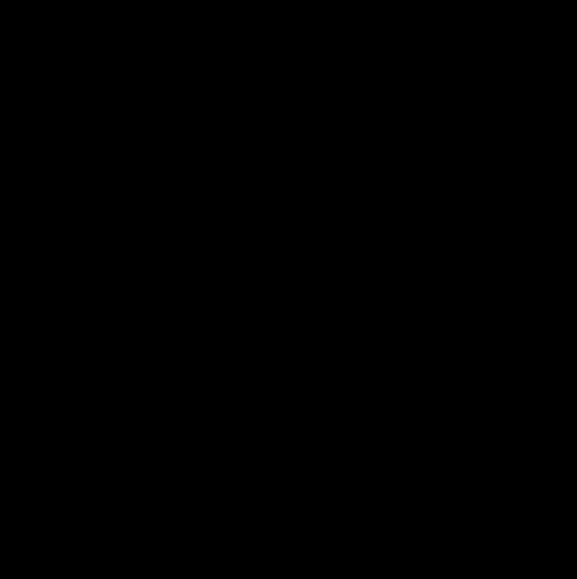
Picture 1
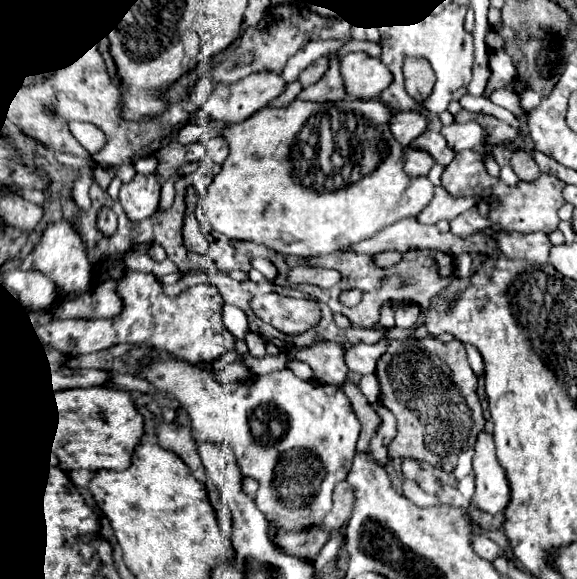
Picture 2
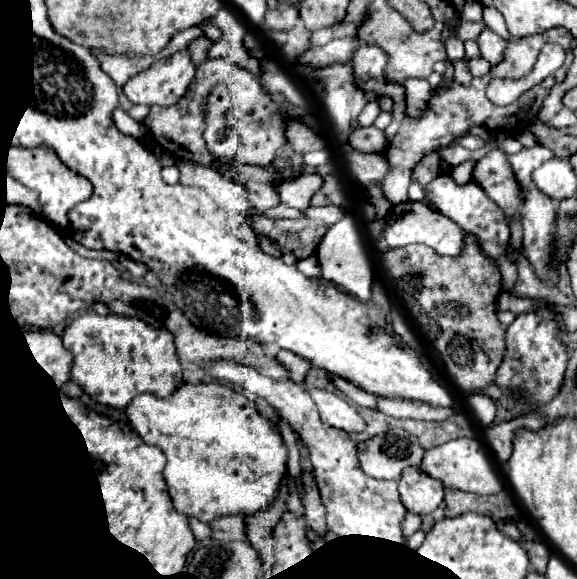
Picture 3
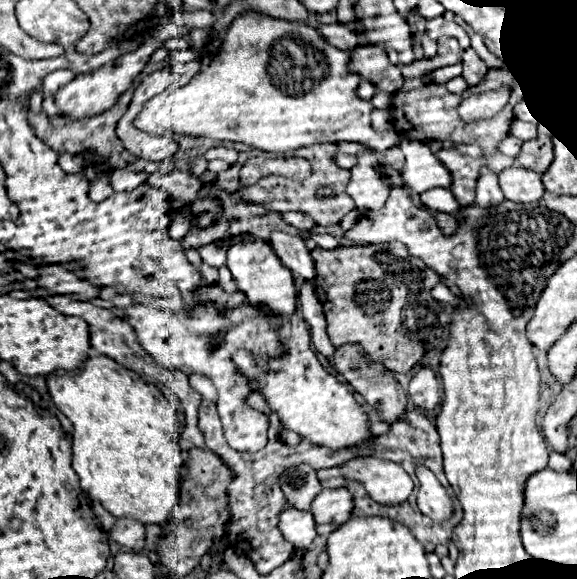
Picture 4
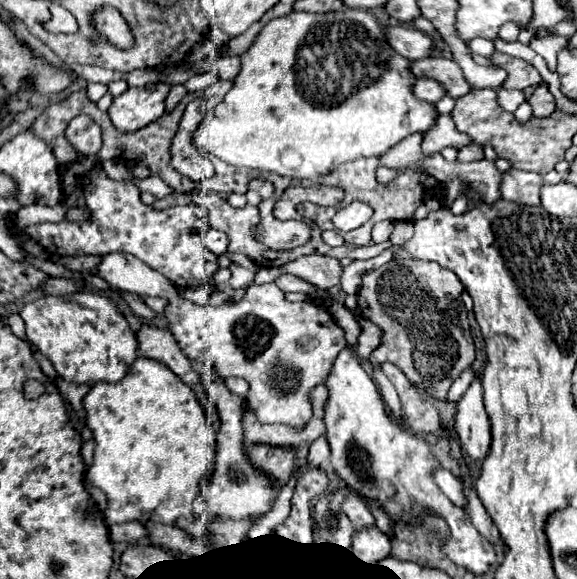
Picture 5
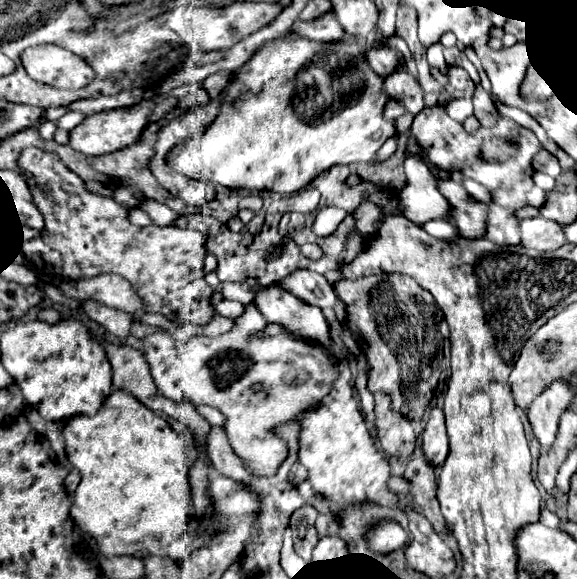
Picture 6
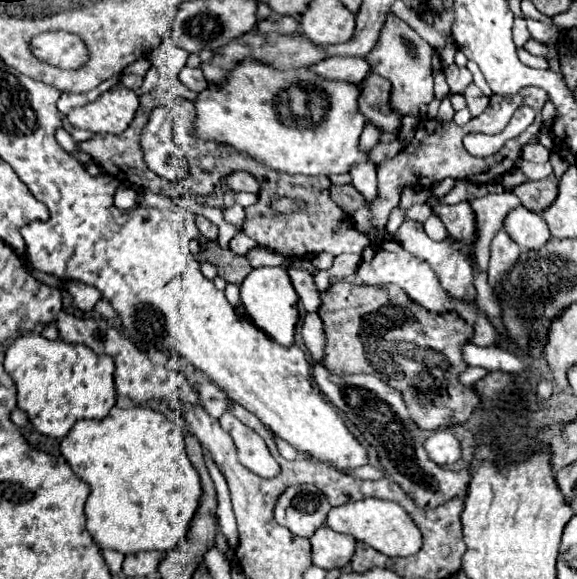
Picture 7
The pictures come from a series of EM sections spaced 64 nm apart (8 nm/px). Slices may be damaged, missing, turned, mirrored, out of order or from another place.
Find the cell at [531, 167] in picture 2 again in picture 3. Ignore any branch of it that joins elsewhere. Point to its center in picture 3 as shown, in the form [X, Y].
[491, 42]

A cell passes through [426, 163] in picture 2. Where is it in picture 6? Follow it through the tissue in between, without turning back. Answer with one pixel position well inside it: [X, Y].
[392, 110]

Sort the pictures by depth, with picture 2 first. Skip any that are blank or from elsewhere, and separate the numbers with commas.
2, 5, 6, 4, 7, 3

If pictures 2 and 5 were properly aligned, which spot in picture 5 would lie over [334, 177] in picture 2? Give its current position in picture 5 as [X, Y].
[337, 86]

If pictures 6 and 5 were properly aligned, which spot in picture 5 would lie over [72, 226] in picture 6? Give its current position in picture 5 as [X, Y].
[84, 208]

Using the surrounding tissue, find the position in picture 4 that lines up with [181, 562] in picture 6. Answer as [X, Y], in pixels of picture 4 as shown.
[173, 531]

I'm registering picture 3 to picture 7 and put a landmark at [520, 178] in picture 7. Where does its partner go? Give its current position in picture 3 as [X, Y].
[553, 128]

